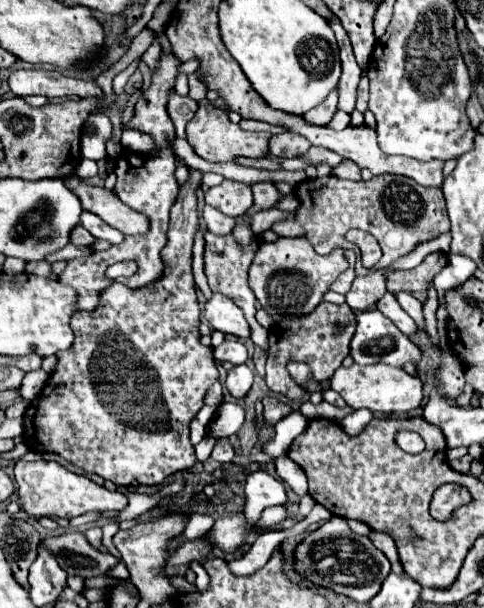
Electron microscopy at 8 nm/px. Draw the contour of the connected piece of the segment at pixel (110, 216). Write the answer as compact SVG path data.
M71 175L65 181L65 185L79 197L81 207L85 211L99 215L107 225L121 231L123 235L147 233L147 229L149 229L147 217L143 217L141 213L137 213L133 209L127 209L127 205L123 205L119 201L119 197L115 197L113 191L107 191L105 187L95 187L95 185L83 183L77 175Z

